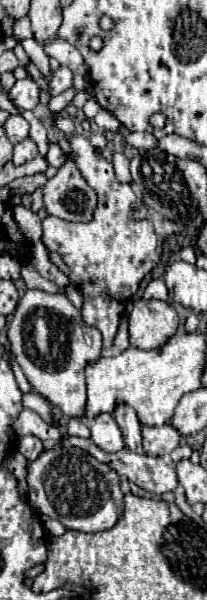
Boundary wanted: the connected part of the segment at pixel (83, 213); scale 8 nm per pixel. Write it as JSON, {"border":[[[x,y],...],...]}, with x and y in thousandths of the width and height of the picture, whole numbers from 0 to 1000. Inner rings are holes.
{"border":[[[319,265],[280,288],[203,312],[232,358],[319,368],[435,368],[464,345],[464,318],[415,305],[348,265]]]}

